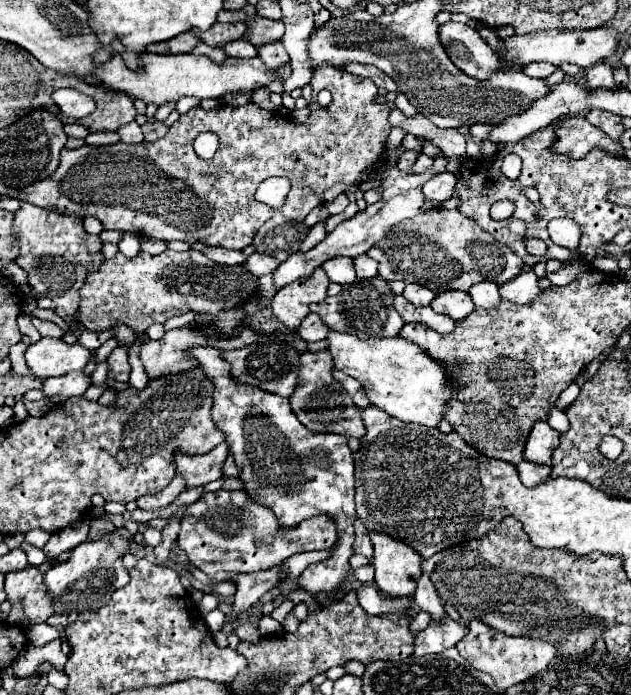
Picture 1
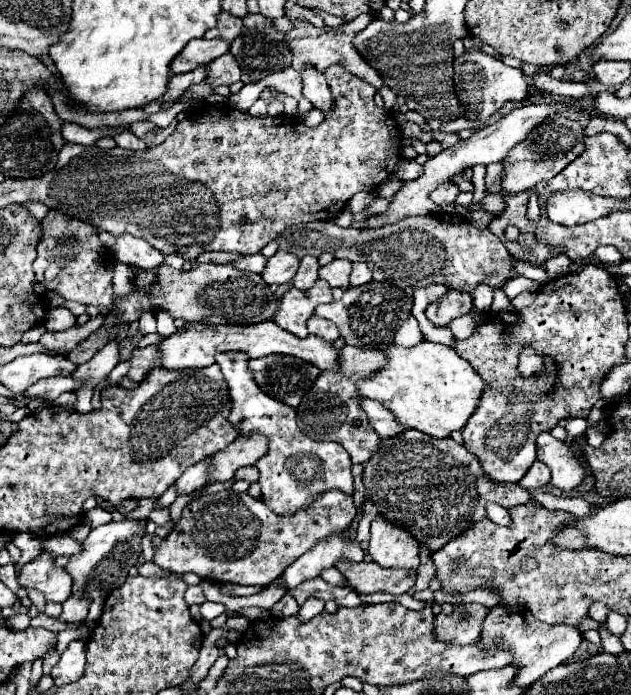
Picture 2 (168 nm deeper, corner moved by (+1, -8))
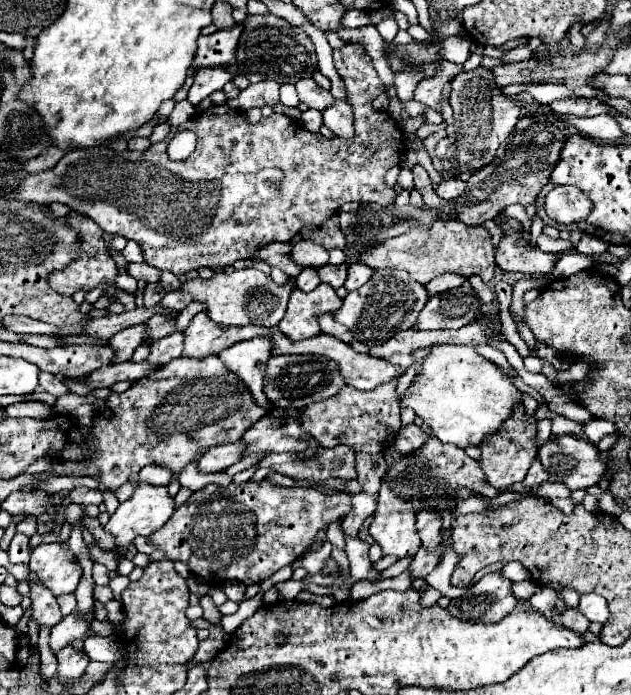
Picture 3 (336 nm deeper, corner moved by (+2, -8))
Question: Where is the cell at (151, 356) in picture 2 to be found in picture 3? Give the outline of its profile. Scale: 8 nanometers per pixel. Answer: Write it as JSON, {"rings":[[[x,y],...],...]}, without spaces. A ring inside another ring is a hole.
{"rings":[[[173,332],[165,338],[159,338],[155,342],[149,344],[149,356],[145,358],[149,364],[155,366],[163,366],[175,358],[179,358],[183,352],[183,334],[181,332]]]}

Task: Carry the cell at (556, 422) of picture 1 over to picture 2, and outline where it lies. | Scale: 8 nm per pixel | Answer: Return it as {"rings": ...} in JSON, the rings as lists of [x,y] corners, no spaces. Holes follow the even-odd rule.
{"rings":[[[570,418],[570,420],[566,422],[566,430],[568,430],[568,440],[578,438],[578,436],[582,436],[584,430],[586,430],[586,420],[584,420],[584,418]]]}

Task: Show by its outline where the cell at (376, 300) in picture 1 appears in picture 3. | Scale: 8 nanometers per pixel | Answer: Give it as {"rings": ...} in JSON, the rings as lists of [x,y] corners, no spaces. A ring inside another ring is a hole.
{"rings":[[[377,270],[369,282],[363,284],[363,288],[353,290],[345,296],[343,306],[337,312],[331,312],[331,316],[345,324],[351,334],[355,334],[355,340],[363,342],[365,346],[377,346],[385,344],[397,330],[413,328],[421,308],[429,296],[425,294],[423,284],[409,278],[407,272],[399,270]]]}

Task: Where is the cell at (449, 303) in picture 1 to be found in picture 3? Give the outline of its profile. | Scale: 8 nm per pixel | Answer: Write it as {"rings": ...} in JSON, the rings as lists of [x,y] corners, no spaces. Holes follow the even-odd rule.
{"rings":[[[469,282],[447,290],[443,294],[431,296],[425,308],[417,318],[419,330],[443,330],[443,328],[461,328],[475,320],[481,302]]]}

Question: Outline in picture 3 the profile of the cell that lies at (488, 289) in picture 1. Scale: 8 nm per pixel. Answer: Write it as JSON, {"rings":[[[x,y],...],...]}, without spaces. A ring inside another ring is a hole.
{"rings":[[[473,276],[473,278],[469,278],[469,282],[471,282],[473,290],[477,292],[477,296],[481,298],[481,302],[483,302],[483,304],[491,304],[491,302],[495,300],[495,292],[493,292],[487,284],[483,284],[483,282],[481,282],[481,278]]]}

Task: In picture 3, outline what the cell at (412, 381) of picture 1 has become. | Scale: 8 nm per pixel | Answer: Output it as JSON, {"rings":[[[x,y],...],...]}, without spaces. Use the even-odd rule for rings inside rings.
{"rings":[[[435,344],[427,348],[421,374],[415,376],[415,382],[399,398],[399,404],[411,408],[443,444],[467,448],[479,446],[485,436],[495,434],[519,400],[521,392],[511,380],[471,346]]]}

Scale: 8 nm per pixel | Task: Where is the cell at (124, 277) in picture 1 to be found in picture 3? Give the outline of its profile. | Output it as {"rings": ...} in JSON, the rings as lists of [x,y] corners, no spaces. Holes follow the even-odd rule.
{"rings":[[[257,268],[219,272],[211,278],[193,278],[181,284],[181,292],[191,294],[195,302],[205,304],[207,316],[215,324],[225,326],[247,326],[247,324],[271,326],[271,328],[277,326],[285,314],[291,290],[293,290],[291,282],[285,286],[277,286],[269,274],[263,274]]]}

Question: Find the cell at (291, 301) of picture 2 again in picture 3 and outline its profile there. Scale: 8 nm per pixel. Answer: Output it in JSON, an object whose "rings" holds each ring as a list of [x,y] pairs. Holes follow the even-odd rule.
{"rings":[[[319,284],[313,292],[293,290],[287,312],[277,328],[293,340],[305,340],[319,334],[317,318],[325,312],[333,312],[341,306],[341,298],[329,284]]]}

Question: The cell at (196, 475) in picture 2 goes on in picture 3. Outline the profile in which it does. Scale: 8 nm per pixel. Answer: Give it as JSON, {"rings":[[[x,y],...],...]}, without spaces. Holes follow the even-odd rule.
{"rings":[[[243,442],[237,444],[223,444],[223,446],[213,446],[209,448],[197,462],[197,468],[201,474],[215,474],[215,472],[223,472],[225,468],[229,468],[231,464],[241,460],[241,450],[243,450]]]}

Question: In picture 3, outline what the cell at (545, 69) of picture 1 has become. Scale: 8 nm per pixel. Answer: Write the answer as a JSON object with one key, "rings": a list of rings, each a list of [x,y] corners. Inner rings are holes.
{"rings":[[[573,24],[571,32],[569,32],[569,44],[573,44],[571,48],[573,48],[575,52],[581,52],[581,50],[583,50],[581,46],[585,46],[585,38],[583,38],[583,34],[581,34],[579,30],[581,30],[581,24]]]}

